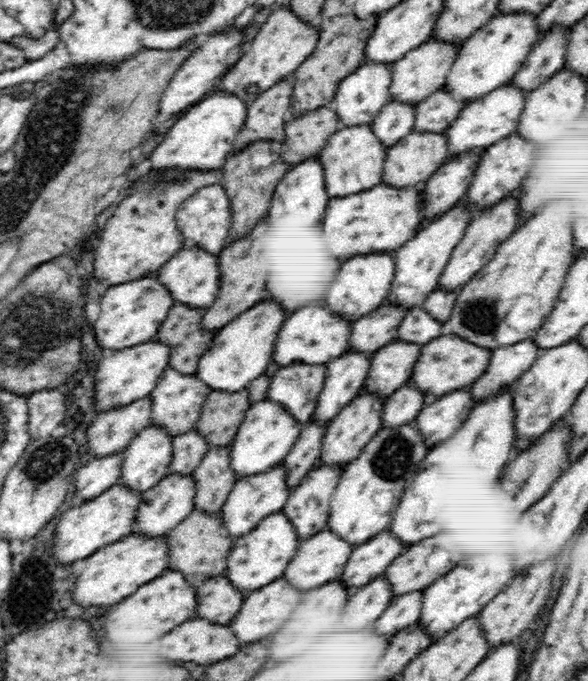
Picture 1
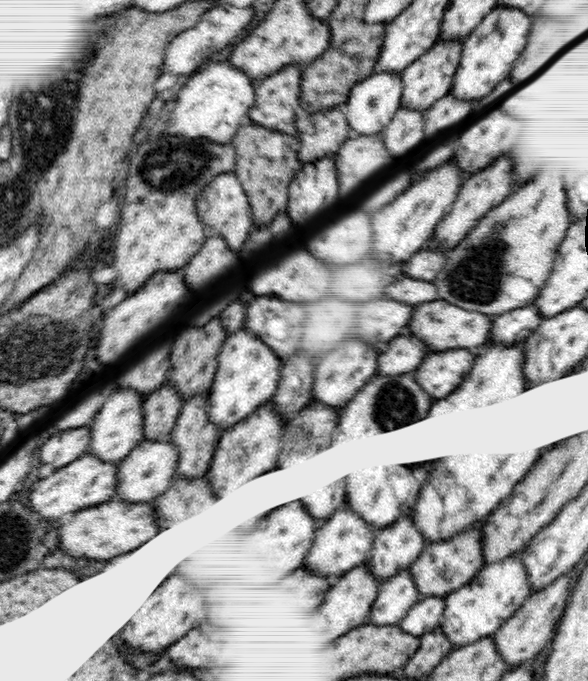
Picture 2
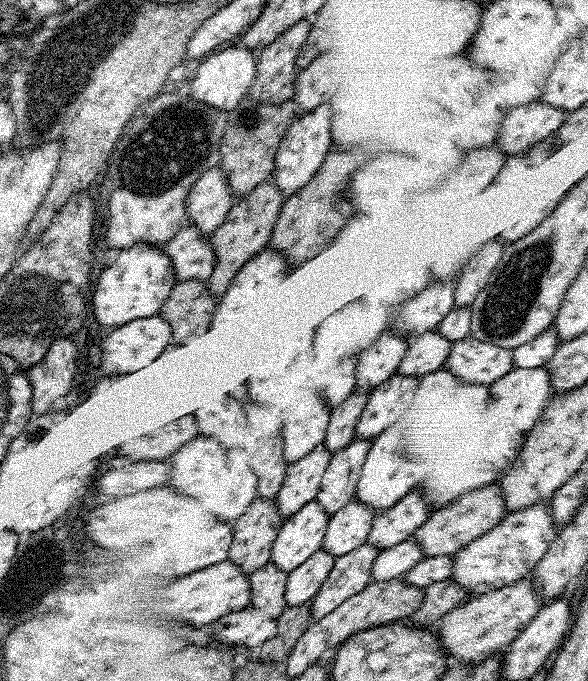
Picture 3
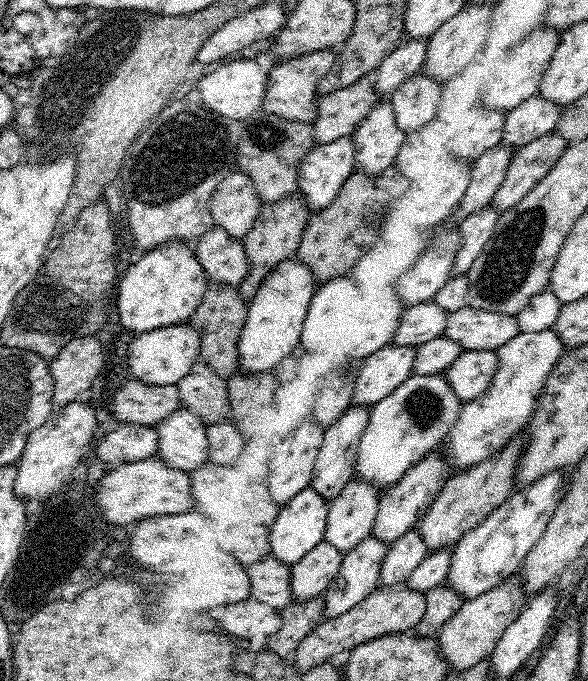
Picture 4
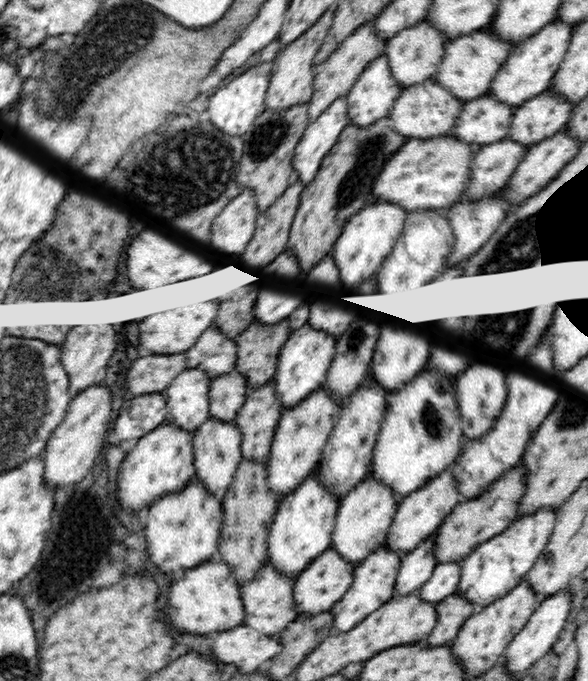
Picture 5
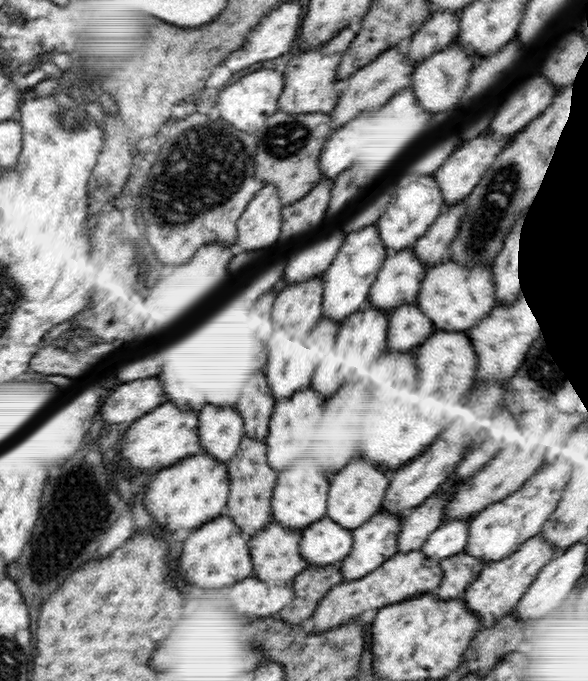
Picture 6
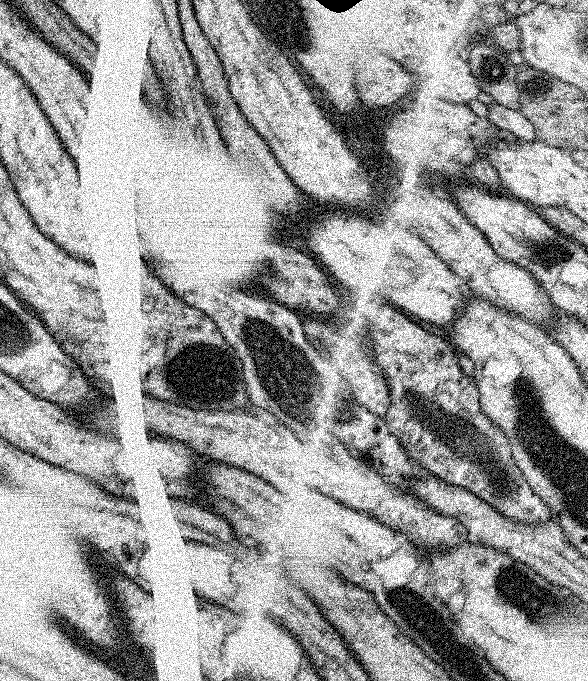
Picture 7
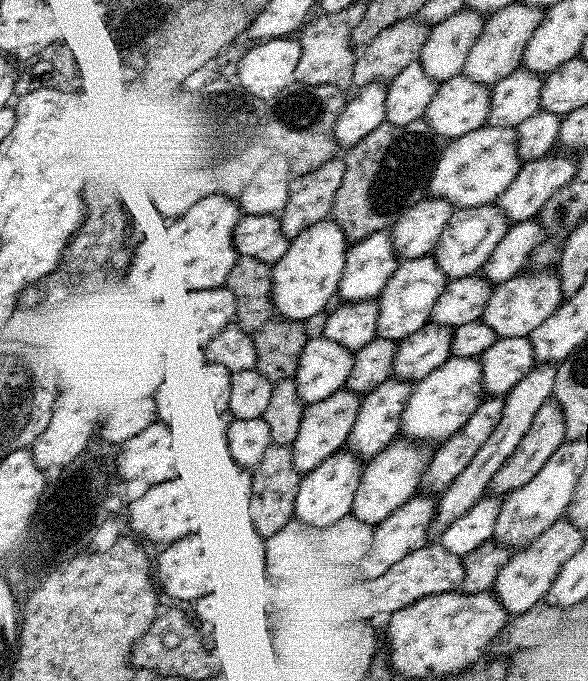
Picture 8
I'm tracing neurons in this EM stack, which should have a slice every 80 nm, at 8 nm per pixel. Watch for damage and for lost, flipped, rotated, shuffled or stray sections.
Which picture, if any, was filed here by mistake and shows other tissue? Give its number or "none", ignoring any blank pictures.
7

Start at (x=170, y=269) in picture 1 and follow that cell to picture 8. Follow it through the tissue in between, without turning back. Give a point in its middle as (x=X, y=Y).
(x=261, y=236)

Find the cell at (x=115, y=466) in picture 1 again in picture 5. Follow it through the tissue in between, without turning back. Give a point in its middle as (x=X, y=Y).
(x=137, y=416)

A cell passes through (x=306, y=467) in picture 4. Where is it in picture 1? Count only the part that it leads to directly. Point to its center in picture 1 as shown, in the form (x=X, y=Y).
(x=254, y=498)

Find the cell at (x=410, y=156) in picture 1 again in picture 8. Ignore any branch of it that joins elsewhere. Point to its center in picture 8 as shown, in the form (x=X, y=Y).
(x=463, y=103)

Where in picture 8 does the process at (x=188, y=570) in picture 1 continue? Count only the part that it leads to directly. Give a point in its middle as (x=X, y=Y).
(x=277, y=482)

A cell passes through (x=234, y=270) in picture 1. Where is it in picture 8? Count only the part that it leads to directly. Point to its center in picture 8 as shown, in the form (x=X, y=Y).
(x=311, y=198)

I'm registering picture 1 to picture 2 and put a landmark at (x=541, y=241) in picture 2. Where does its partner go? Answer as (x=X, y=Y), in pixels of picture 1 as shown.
(x=551, y=262)

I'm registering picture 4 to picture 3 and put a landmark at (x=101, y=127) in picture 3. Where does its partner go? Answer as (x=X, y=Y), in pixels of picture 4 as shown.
(x=107, y=154)

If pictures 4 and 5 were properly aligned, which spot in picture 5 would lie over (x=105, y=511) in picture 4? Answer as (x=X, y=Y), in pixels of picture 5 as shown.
(x=117, y=509)

